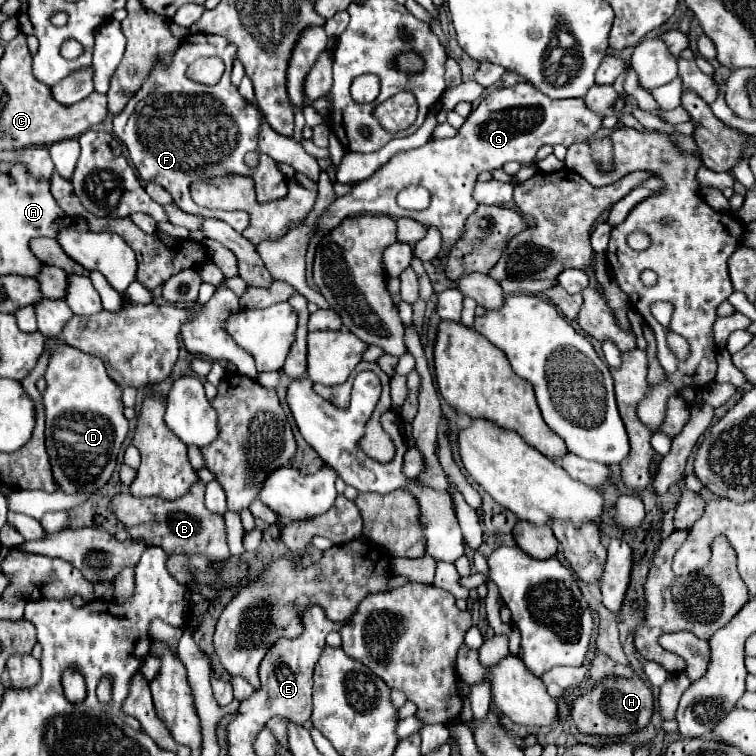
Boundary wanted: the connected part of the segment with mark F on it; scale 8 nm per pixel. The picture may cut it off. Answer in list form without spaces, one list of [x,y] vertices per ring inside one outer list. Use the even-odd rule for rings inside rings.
[[[188,35],[186,43],[178,47],[172,65],[160,65],[150,73],[146,87],[152,87],[152,91],[146,95],[146,99],[138,103],[136,111],[126,121],[126,137],[122,137],[122,141],[130,151],[130,159],[138,175],[144,181],[156,181],[158,185],[162,185],[174,197],[174,203],[182,211],[226,221],[242,233],[250,221],[246,211],[228,213],[200,207],[194,201],[190,201],[190,185],[206,177],[224,177],[230,173],[246,175],[254,179],[256,201],[266,203],[272,199],[286,197],[288,179],[280,173],[278,163],[264,153],[260,155],[260,165],[256,169],[248,169],[244,165],[244,155],[248,151],[258,149],[262,113],[254,103],[246,101],[238,93],[238,87],[230,83],[230,71],[236,53],[228,47],[234,45],[230,45],[230,41],[224,37],[218,39],[218,35]],[[198,57],[220,57],[226,63],[226,71],[218,85],[206,87],[190,81],[184,75],[186,67]]]

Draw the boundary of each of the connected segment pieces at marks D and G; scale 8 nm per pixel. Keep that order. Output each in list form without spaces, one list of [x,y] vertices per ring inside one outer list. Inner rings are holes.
[[[46,339],[50,363],[46,369],[46,451],[52,477],[62,493],[96,493],[114,473],[116,455],[128,433],[122,413],[122,389],[108,377],[104,363],[80,349]]]
[[[530,83],[496,89],[480,101],[454,137],[428,141],[418,149],[396,153],[376,173],[352,185],[348,195],[336,197],[334,203],[328,205],[318,217],[310,239],[330,233],[352,215],[390,215],[394,219],[410,217],[424,227],[436,227],[440,231],[442,249],[436,257],[446,259],[458,239],[464,237],[464,223],[468,215],[472,215],[478,207],[472,199],[478,173],[502,169],[504,163],[510,161],[528,165],[536,159],[536,151],[542,145],[560,143],[570,147],[574,143],[584,143],[602,127],[602,119],[604,117],[600,113],[594,113],[586,107],[584,99],[550,99],[538,93],[538,89],[534,89]],[[414,183],[424,185],[432,195],[432,203],[426,211],[406,211],[396,203],[396,195],[402,191],[402,187]]]

